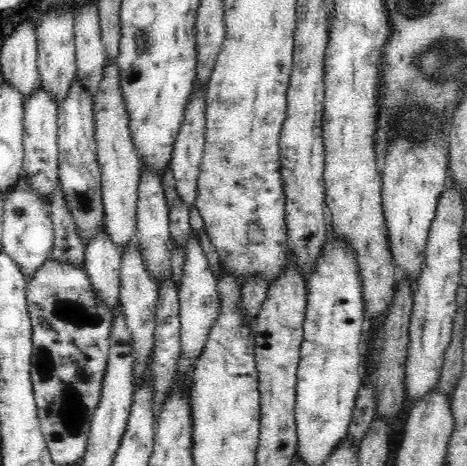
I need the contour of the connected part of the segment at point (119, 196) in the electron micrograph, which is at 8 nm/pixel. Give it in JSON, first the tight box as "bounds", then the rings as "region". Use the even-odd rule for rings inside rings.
{"bounds":[94,60,141,253],"region":[[[117,60],[107,62],[103,69],[103,79],[94,99],[94,122],[97,146],[97,159],[101,172],[101,189],[104,202],[105,233],[118,247],[119,253],[127,249],[128,243],[136,237],[137,229],[137,191],[140,185],[141,163],[135,151],[129,129],[129,118],[119,86]]]}

